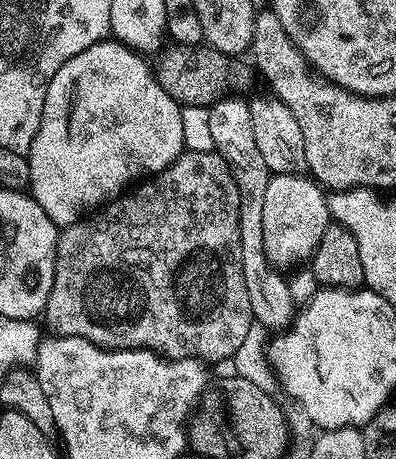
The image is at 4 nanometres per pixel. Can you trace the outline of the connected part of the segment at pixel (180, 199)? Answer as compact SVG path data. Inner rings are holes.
M183 150L163 172L155 172L153 176L143 179L137 186L97 209L93 214L78 220L75 224L67 224L58 233L58 249L54 259L54 281L48 294L44 320L51 324L53 331L59 336L75 336L84 338L101 348L148 348L168 360L210 360L229 361L240 350L244 337L248 334L248 326L255 324L252 305L248 302L248 289L244 287L244 270L240 266L240 193L236 190L236 182L220 153L213 150L207 152L190 152Z

